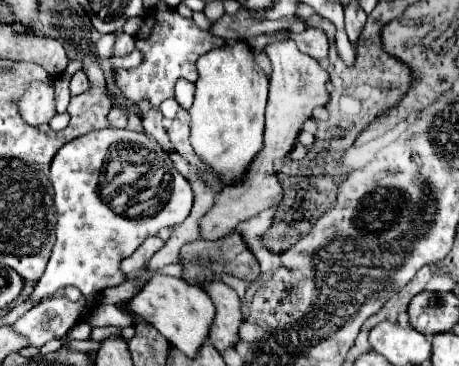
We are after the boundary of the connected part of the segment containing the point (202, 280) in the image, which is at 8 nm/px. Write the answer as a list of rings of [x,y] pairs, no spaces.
[[[234,232],[218,242],[208,242],[208,240],[194,240],[190,244],[184,244],[180,250],[180,264],[182,264],[182,280],[188,284],[206,284],[210,280],[210,272],[212,278],[220,280],[222,274],[230,274],[242,280],[256,280],[260,274],[260,266],[258,260],[254,258],[254,254],[248,250],[244,238],[240,236],[240,232]]]

